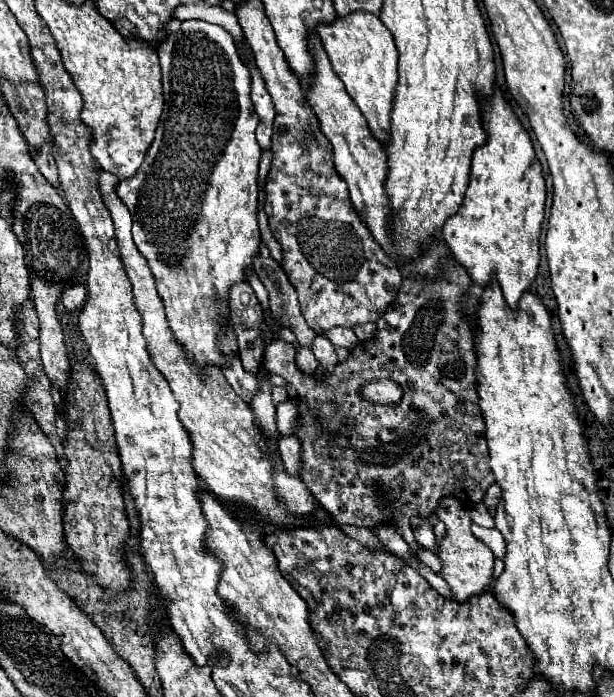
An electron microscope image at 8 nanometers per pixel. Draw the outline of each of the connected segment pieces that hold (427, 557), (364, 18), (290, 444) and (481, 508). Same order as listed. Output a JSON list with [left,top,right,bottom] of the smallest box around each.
[[417,549,441,575],[317,11,397,143],[279,437,301,479],[470,502,495,528]]

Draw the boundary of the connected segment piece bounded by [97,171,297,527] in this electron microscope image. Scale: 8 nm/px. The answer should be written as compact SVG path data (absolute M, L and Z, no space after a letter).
M99 171L97 183L103 205L109 209L113 219L119 255L133 287L135 309L141 313L143 319L143 335L147 339L147 351L151 355L153 365L163 373L171 391L175 393L175 399L181 405L177 417L187 429L189 439L193 443L191 463L195 467L195 473L199 475L199 479L207 483L209 491L213 491L217 497L239 501L245 507L257 511L261 517L275 521L277 525L293 527L297 517L291 517L287 509L283 509L271 493L271 453L267 453L267 439L259 433L259 425L255 423L251 407L237 397L237 393L227 385L219 369L215 369L213 365L207 365L207 369L199 369L187 357L179 341L173 337L165 319L165 309L155 289L155 279L151 277L151 269L147 269L147 261L133 243L131 213L117 197L119 179L111 173Z

